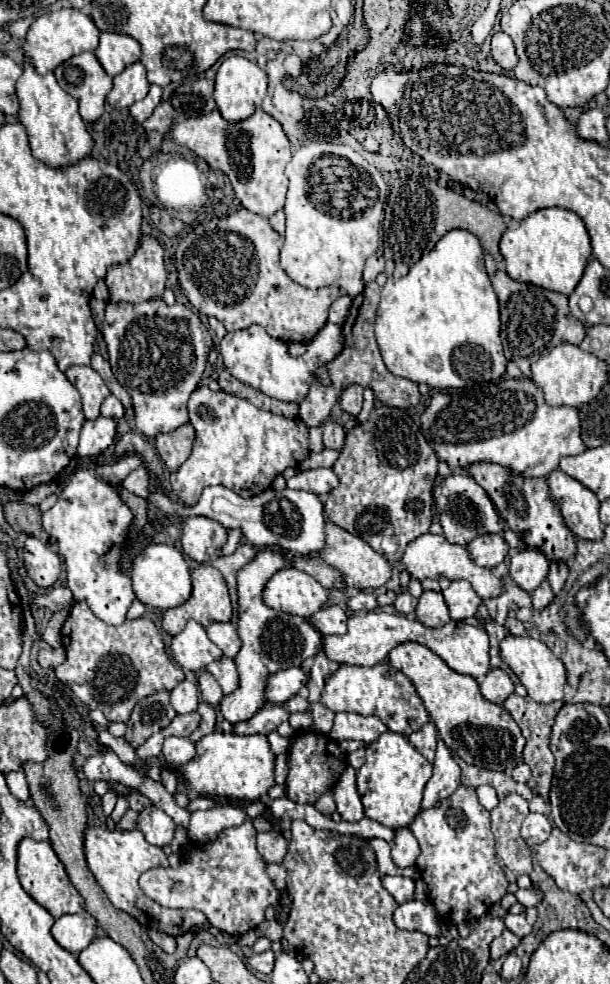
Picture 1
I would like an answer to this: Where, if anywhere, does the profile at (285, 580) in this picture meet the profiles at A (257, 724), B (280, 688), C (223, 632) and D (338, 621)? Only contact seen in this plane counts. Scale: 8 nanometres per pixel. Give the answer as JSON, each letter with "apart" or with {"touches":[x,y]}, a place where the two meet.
{"A":"apart","B":"apart","C":"apart","D":{"touches":[316,611]}}

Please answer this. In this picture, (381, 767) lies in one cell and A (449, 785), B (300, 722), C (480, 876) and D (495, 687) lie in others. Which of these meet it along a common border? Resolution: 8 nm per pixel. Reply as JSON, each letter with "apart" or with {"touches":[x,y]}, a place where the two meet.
{"A":{"touches":[425,786]},"B":"apart","C":{"touches":[413,818]},"D":"apart"}

